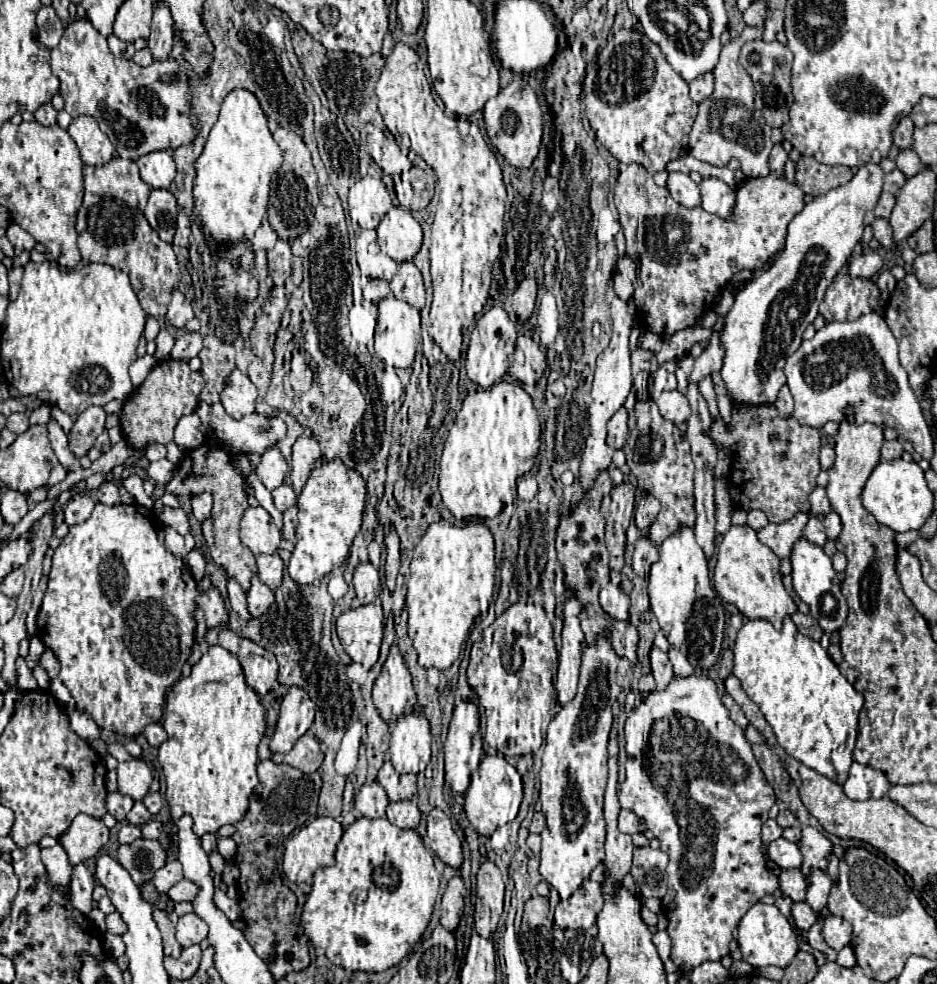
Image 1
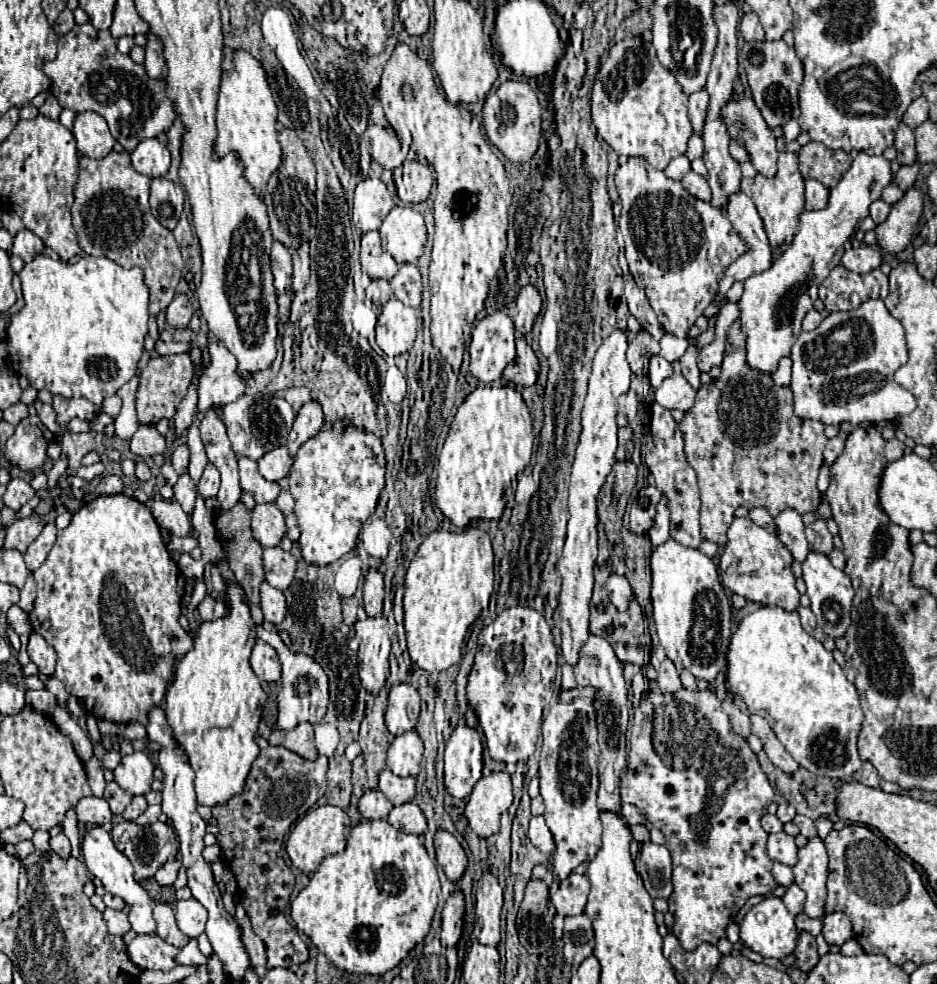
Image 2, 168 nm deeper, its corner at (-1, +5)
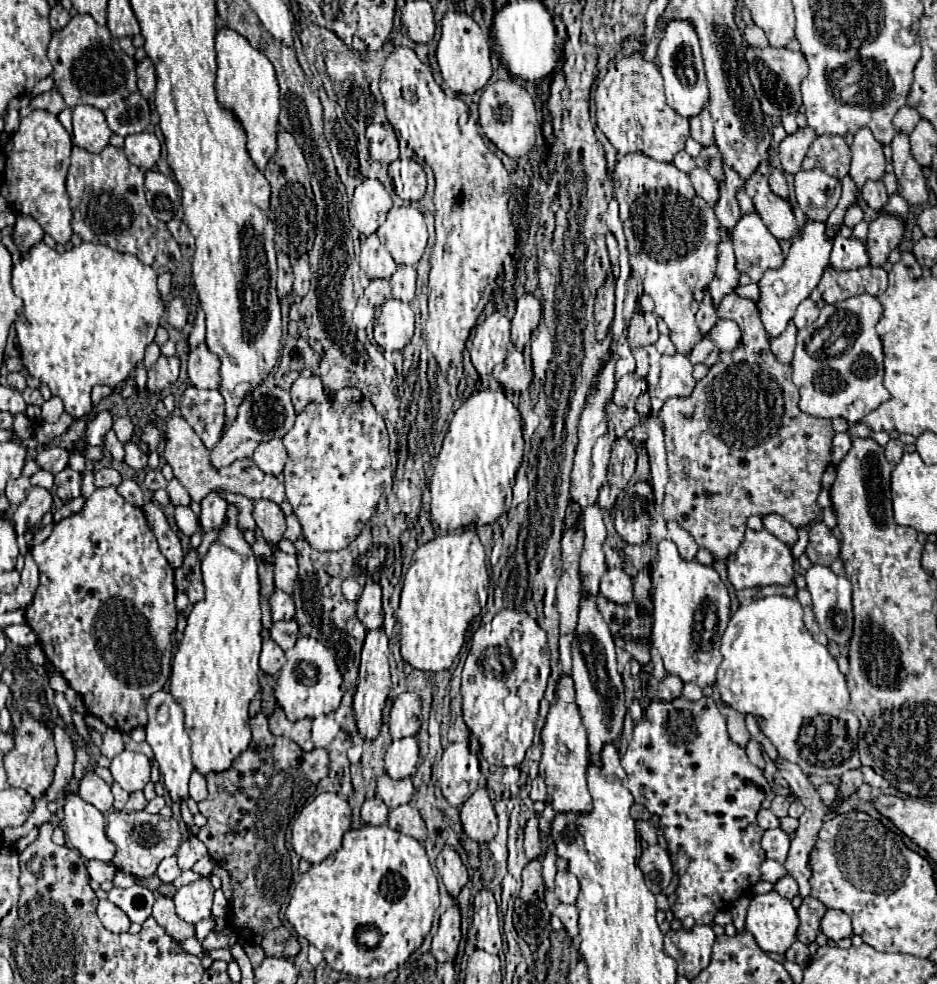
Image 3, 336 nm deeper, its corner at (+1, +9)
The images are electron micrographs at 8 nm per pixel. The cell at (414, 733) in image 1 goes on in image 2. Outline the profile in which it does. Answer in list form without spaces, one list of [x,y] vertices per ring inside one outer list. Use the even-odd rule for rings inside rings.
[[[412,730],[396,736],[388,748],[386,764],[396,776],[418,776],[424,762],[424,746],[420,736]]]

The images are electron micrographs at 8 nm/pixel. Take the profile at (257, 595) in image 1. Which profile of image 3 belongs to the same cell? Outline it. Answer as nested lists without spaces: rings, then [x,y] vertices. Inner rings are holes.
[[[278,588],[270,596],[270,608],[272,608],[272,620],[290,620],[290,618],[294,618],[294,602],[290,600],[290,594],[286,594]]]

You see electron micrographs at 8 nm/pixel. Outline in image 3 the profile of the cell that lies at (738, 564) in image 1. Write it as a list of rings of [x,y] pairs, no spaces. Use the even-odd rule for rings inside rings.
[[[746,528],[746,536],[740,544],[740,548],[730,554],[726,558],[726,562],[730,562],[730,584],[736,590],[742,588],[762,588],[762,586],[790,586],[794,582],[794,556],[790,546],[782,544],[782,540],[778,540],[776,536],[770,536],[770,532],[762,530],[752,530]]]

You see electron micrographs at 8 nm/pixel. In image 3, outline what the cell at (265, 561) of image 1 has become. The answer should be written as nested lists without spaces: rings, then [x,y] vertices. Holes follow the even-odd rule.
[[[276,550],[274,552],[274,584],[276,584],[276,588],[292,594],[296,574],[298,574],[296,556],[290,556],[282,550]]]

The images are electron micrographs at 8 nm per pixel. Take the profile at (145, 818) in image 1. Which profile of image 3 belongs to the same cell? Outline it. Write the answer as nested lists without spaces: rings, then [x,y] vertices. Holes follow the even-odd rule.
[[[134,792],[134,794],[130,794],[130,800],[128,800],[124,812],[140,812],[140,810],[144,810],[146,804],[148,804],[148,802],[146,802],[144,794],[142,794],[142,792]]]

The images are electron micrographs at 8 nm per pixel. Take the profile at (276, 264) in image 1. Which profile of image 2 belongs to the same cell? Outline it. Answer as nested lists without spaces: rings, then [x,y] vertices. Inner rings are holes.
[[[274,242],[272,246],[272,272],[274,272],[274,286],[278,292],[284,292],[292,284],[292,258],[284,244]]]

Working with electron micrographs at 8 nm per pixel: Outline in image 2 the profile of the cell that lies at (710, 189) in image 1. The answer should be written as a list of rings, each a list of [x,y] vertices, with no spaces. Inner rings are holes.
[[[738,192],[736,196],[732,196],[732,200],[728,200],[728,212],[726,212],[726,216],[732,222],[734,230],[740,234],[740,238],[746,242],[746,252],[734,264],[730,264],[728,270],[724,272],[724,278],[720,280],[720,290],[718,290],[714,300],[706,308],[706,312],[704,312],[704,316],[708,316],[708,318],[712,314],[719,312],[720,300],[736,280],[746,280],[746,278],[750,278],[754,274],[760,274],[760,272],[764,272],[764,270],[768,270],[772,266],[772,248],[770,248],[770,242],[766,238],[766,232],[764,232],[764,226],[762,226],[762,218],[760,218],[754,202],[746,194]]]

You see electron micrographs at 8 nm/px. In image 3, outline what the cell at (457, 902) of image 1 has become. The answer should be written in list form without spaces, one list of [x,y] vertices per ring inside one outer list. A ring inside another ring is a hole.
[[[454,904],[440,916],[440,926],[436,936],[432,938],[430,952],[438,962],[452,962],[461,940],[460,908]]]

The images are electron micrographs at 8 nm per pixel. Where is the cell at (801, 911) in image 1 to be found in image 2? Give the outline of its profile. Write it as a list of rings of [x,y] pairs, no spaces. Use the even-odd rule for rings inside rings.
[[[792,884],[792,886],[788,886],[788,890],[786,890],[786,894],[784,894],[782,900],[784,900],[788,912],[792,912],[792,914],[796,916],[796,914],[802,912],[802,908],[804,908],[806,894],[798,888],[798,884]]]

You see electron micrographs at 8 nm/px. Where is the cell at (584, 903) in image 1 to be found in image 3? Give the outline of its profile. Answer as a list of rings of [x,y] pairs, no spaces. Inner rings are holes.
[[[558,872],[556,874],[556,898],[564,904],[576,904],[576,896],[578,896],[578,890],[580,890],[580,884],[578,884],[578,878],[572,874],[572,872]]]

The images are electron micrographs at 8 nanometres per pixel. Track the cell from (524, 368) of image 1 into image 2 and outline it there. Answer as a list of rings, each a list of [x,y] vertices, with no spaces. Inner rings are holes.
[[[518,336],[516,358],[504,368],[502,378],[506,378],[508,382],[514,382],[516,386],[532,386],[538,378],[538,370],[540,370],[540,364],[534,350],[528,346],[524,336]]]

